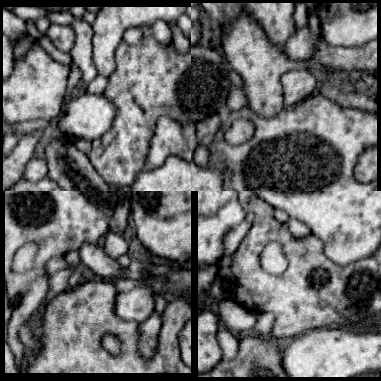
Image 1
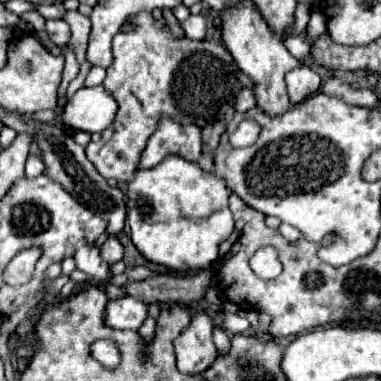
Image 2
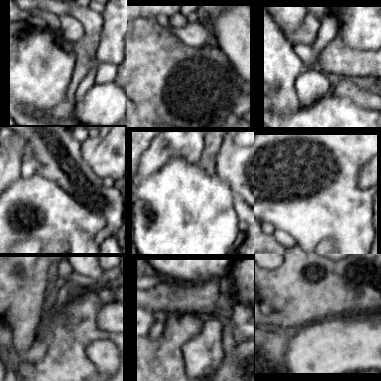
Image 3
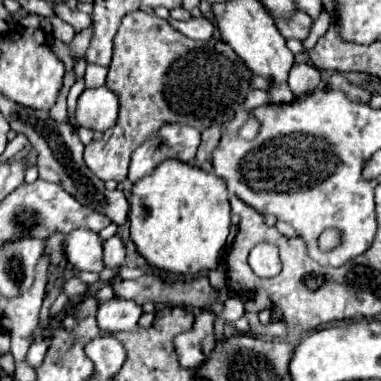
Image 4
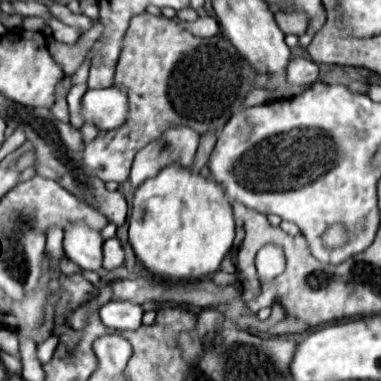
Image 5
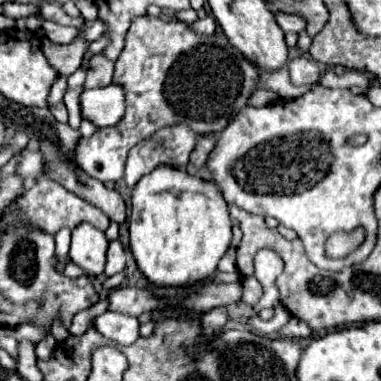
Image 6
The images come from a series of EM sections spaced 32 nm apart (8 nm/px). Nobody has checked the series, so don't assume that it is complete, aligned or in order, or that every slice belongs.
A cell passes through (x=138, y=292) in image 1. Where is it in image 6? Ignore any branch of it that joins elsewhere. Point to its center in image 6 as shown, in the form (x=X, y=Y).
(x=122, y=329)

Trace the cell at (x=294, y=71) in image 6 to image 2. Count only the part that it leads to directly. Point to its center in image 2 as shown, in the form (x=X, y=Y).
(x=303, y=82)

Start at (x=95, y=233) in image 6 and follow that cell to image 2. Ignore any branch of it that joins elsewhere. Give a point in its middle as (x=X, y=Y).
(x=88, y=258)

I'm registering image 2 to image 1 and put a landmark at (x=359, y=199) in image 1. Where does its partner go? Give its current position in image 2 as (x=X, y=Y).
(x=354, y=202)

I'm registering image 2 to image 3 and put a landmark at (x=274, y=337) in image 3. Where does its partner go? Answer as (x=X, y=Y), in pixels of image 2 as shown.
(x=274, y=344)

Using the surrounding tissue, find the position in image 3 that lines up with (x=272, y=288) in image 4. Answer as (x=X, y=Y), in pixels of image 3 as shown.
(x=274, y=278)

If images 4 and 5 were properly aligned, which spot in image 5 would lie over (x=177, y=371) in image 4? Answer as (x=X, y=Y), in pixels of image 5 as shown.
(x=178, y=367)

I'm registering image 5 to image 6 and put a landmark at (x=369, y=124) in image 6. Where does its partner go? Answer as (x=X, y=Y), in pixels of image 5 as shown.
(x=370, y=120)

